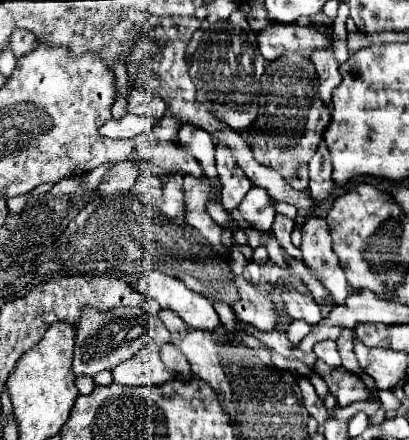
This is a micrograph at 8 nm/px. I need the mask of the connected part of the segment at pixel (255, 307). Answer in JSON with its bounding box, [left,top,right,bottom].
[232,276,278,330]

